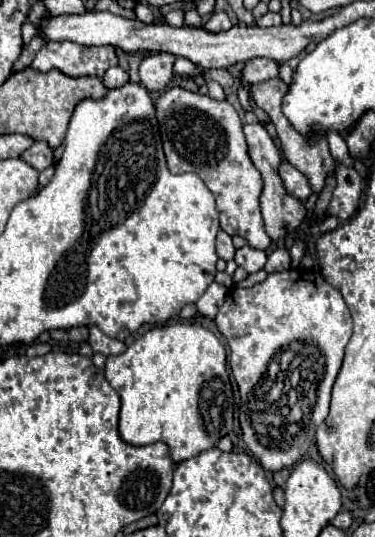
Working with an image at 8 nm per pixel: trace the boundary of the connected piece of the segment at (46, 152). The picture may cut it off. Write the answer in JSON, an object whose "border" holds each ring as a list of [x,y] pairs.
{"border":[[[35,141],[23,155],[23,161],[33,165],[37,171],[43,171],[53,165],[53,149],[45,141]]]}

